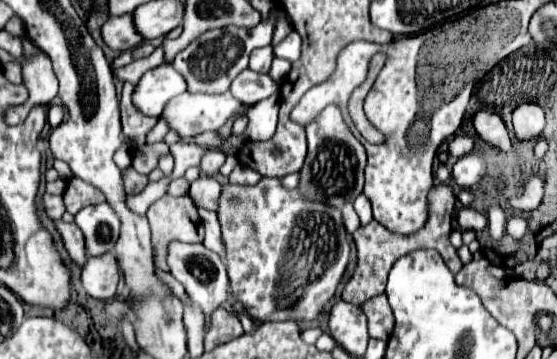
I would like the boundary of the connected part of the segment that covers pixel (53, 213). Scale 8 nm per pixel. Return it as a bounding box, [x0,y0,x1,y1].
[42,194,62,220]

